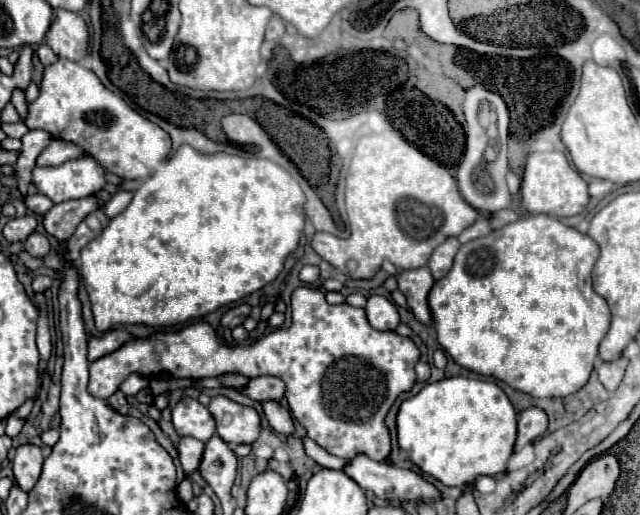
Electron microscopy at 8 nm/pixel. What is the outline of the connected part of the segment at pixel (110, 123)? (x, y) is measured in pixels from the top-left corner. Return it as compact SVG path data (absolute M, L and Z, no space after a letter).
M58 57L52 65L44 67L42 81L38 87L38 97L32 103L28 103L28 117L24 119L24 125L28 129L44 129L56 139L76 143L88 155L92 155L106 171L116 173L122 179L142 179L142 177L152 175L158 163L162 163L168 157L170 145L172 145L164 129L144 119L120 95L108 91L90 69L80 67L78 63L64 59L64 57Z

